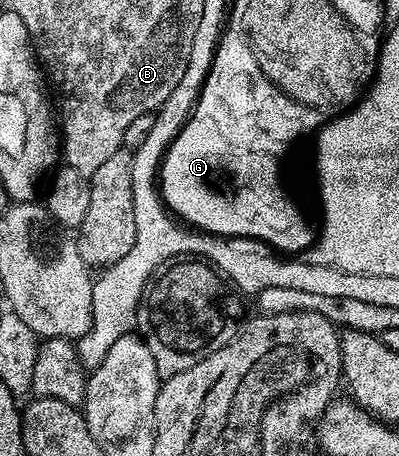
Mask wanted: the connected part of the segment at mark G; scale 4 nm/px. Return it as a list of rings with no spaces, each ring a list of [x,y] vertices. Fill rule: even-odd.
[[[228,28],[221,33],[200,98],[191,107],[189,114],[192,115],[185,126],[183,123],[179,127],[176,139],[164,153],[158,171],[158,188],[167,192],[168,202],[172,202],[180,214],[188,214],[192,222],[200,222],[200,226],[208,226],[208,230],[260,234],[260,238],[268,238],[268,242],[276,242],[276,246],[296,250],[296,246],[304,246],[304,242],[312,238],[312,230],[308,230],[308,222],[300,218],[300,210],[280,194],[280,186],[276,186],[276,158],[280,158],[280,150],[296,138],[296,130],[312,130],[312,126],[316,126],[316,114],[282,96],[279,88],[262,72],[247,33],[234,29],[240,28]]]

